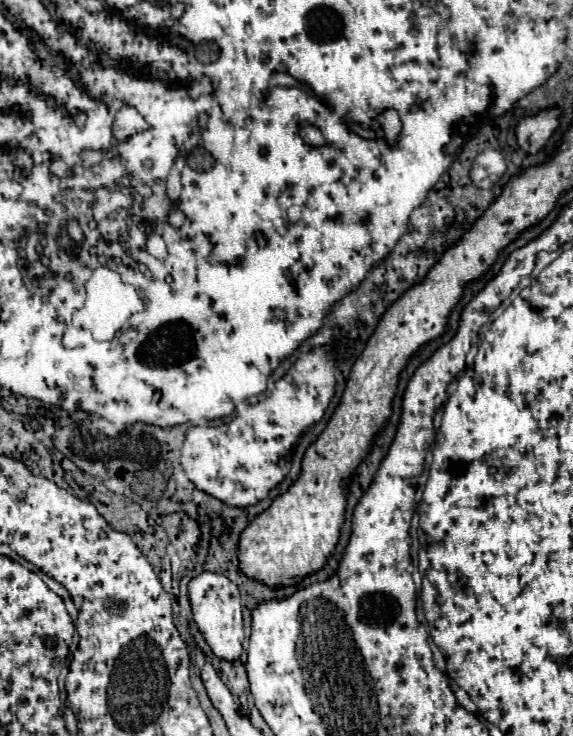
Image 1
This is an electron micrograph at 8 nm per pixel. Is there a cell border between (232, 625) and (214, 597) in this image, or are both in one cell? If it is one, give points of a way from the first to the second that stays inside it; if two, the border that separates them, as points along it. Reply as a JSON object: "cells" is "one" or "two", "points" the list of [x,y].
{"cells":"one","points":[[220,619]]}

